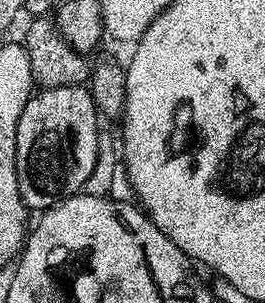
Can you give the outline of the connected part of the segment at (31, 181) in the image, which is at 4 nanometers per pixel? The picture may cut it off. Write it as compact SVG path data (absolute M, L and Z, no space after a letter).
M85 85L42 88L31 93L28 104L24 104L24 112L20 112L20 124L16 124L16 180L27 211L47 210L85 191L88 176L94 171L98 159L99 129L100 115Z

